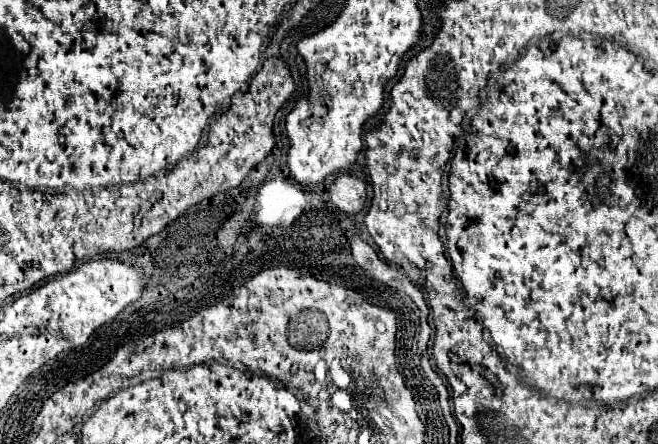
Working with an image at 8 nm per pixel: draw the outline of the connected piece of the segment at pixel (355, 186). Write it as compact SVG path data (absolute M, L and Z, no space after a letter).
M341 174L331 186L329 186L329 200L345 214L349 212L361 212L367 200L365 182L353 174Z

